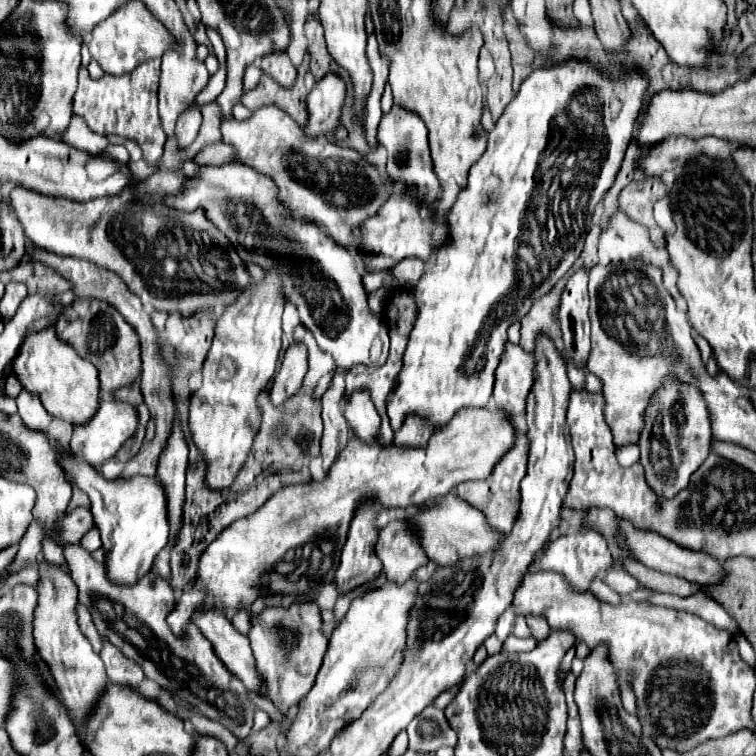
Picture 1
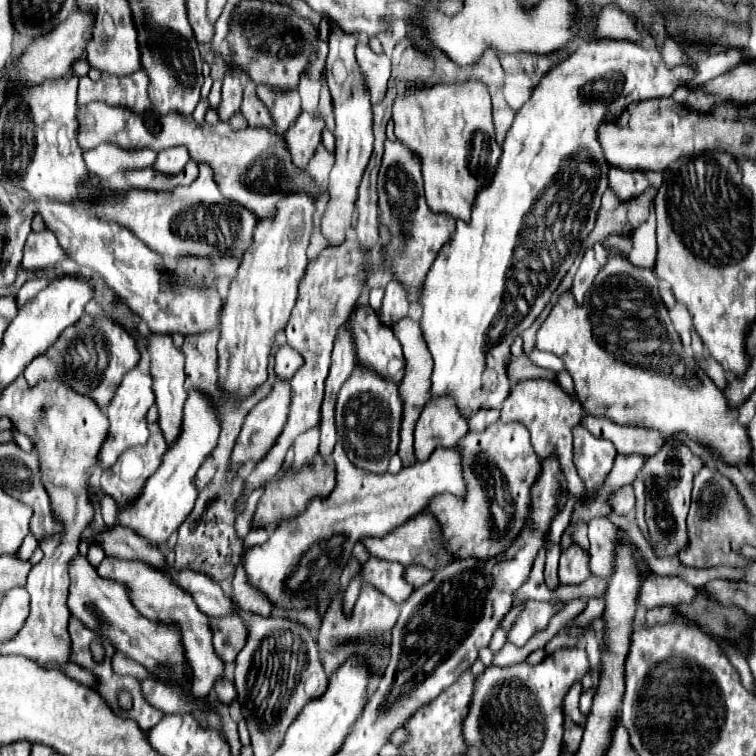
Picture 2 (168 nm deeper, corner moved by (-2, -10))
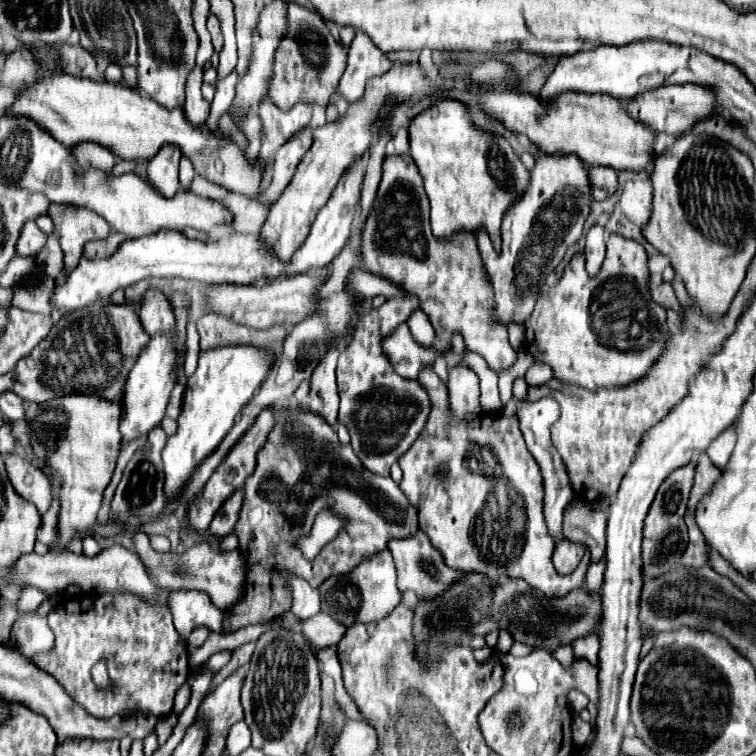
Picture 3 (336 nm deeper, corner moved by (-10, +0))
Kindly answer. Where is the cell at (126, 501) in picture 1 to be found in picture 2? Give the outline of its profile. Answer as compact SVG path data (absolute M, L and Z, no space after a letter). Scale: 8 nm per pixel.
M190 391L184 405L184 421L178 441L166 451L162 465L146 481L142 495L138 495L138 499L134 499L130 507L118 511L118 523L122 527L130 527L136 535L144 537L154 547L166 543L168 537L182 525L182 521L188 517L188 513L194 507L198 491L192 487L192 479L198 467L202 465L202 461L216 447L218 433L220 433L220 421L212 411L212 403L206 399L206 395L198 391Z

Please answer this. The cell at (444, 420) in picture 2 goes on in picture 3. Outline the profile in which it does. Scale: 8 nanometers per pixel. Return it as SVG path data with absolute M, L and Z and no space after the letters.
M458 365L458 367L450 369L448 393L450 393L450 409L458 419L470 421L482 413L480 401L478 401L478 397L480 397L478 375L470 367Z

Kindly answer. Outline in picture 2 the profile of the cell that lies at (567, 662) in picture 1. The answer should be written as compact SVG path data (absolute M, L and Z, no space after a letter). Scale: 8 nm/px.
M564 715L564 717L566 717L566 723L564 723L564 749L568 753L576 755L578 749L580 749L580 743L582 743L582 731L584 729L576 723L572 723L572 719L568 715Z

